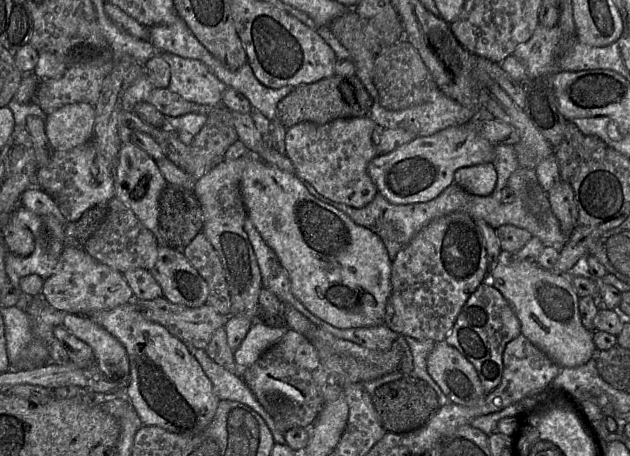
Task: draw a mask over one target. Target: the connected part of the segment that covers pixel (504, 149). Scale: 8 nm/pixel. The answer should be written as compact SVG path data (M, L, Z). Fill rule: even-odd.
M511 145L494 146L494 159L492 165L497 172L497 181L495 189L490 195L475 195L467 192L456 183L453 183L445 188L434 199L427 202L412 204L394 204L378 193L365 207L353 208L324 197L318 193L309 182L302 182L311 195L342 211L354 223L370 229L377 235L381 224L391 223L396 229L396 239L382 240L390 261L393 261L399 250L407 245L415 234L427 226L431 221L455 211L467 212L473 219L483 219L494 229L505 224L511 224L526 229L532 234L532 236L538 237L545 246L552 246L560 251L567 243L569 235L565 235L562 232L560 224L551 210L548 193L544 191L538 182L536 170L519 168L515 151ZM505 186L510 187L514 194L514 200L509 204L503 204L500 202L500 191Z

